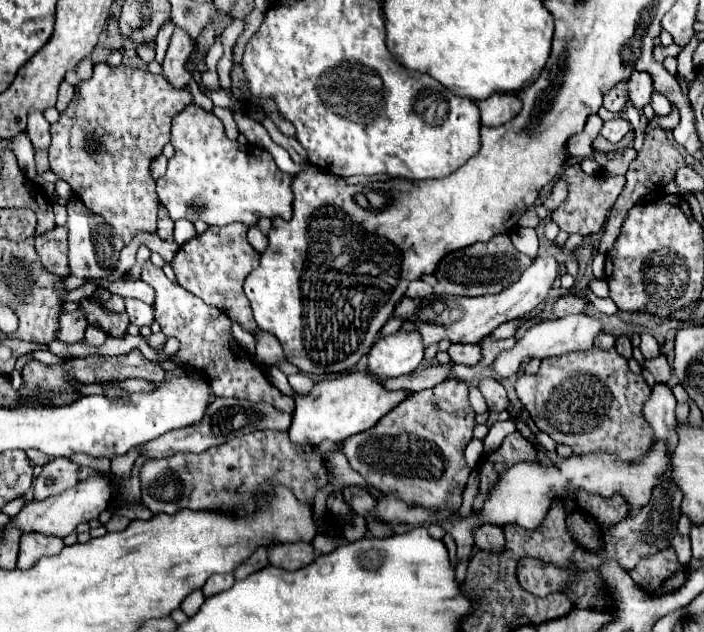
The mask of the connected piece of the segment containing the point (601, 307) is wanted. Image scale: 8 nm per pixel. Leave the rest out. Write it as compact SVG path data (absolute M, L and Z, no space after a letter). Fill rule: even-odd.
M589 286L586 288L586 297L598 311L604 314L614 315L616 313L616 309L618 310L618 307L611 298L598 298L593 294L593 292L591 292Z

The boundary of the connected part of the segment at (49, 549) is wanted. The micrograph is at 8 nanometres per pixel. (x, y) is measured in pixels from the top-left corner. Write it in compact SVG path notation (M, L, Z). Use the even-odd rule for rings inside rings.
M25 534L21 536L21 546L19 546L19 560L17 568L19 570L29 570L33 568L43 556L55 556L63 550L63 540L45 536L45 534Z

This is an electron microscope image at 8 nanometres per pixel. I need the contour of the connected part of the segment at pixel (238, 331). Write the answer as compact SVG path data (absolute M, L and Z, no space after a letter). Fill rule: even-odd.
M236 321L232 322L232 333L237 340L237 342L244 348L249 354L254 354L255 352L255 338L254 336L243 330L241 326Z

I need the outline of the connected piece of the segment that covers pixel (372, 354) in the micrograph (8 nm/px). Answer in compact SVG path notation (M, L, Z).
M417 330L383 336L369 350L369 372L379 380L411 374L423 360L423 340Z

